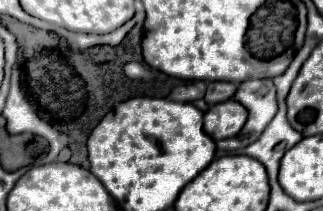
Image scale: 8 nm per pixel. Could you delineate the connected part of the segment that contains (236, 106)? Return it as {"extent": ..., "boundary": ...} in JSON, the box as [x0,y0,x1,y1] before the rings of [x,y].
{"extent":[204,100,248,140],"boundary":[[[226,100],[226,102],[214,104],[204,114],[204,130],[214,140],[232,138],[242,130],[242,126],[246,124],[246,118],[248,118],[248,110],[240,102]]]}

